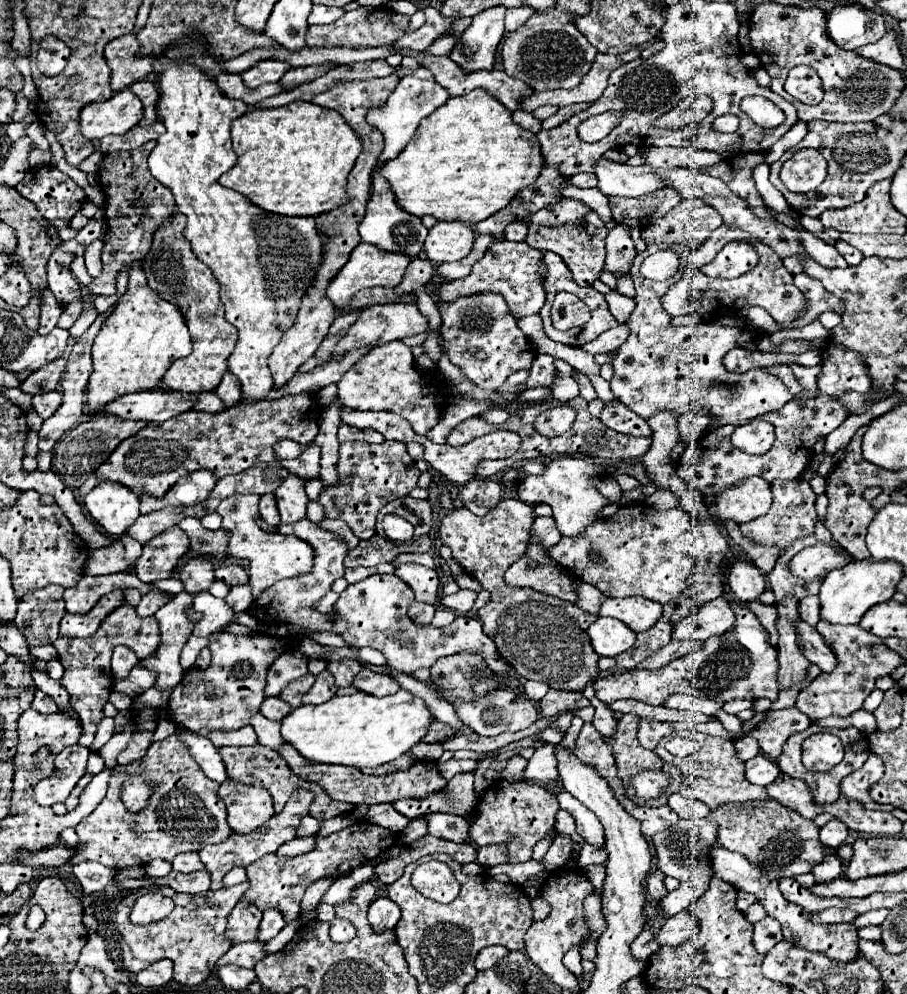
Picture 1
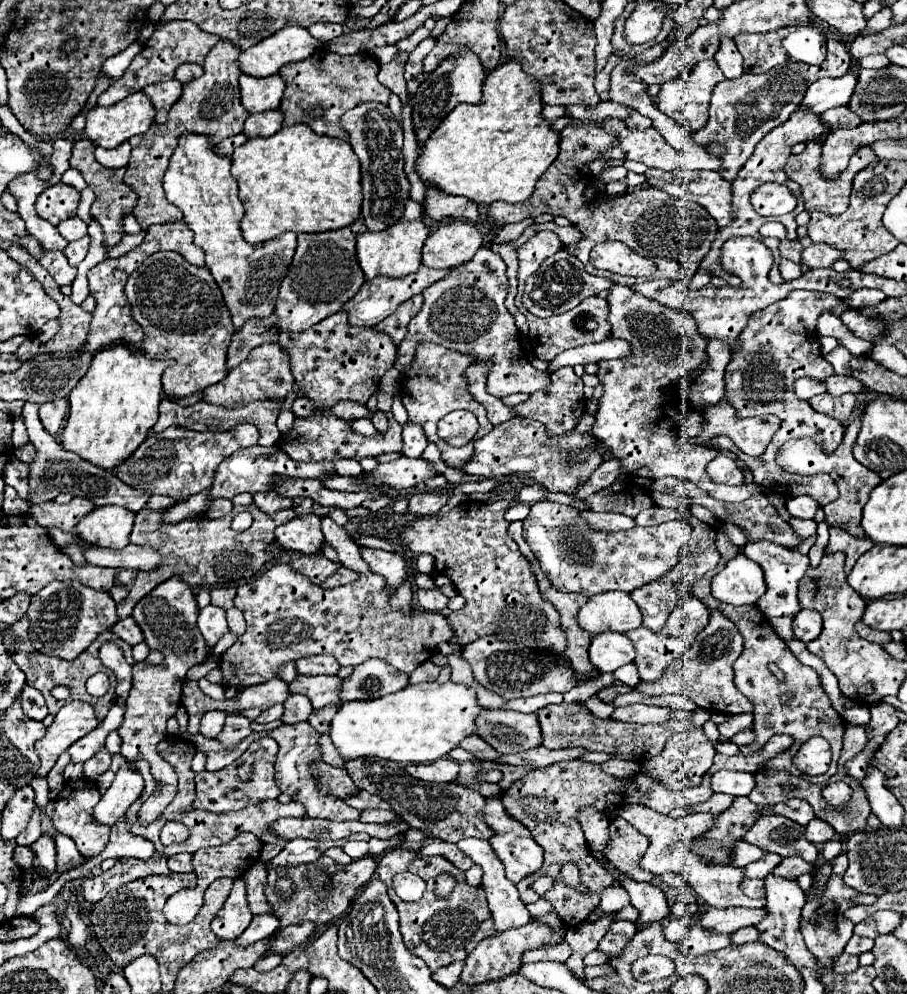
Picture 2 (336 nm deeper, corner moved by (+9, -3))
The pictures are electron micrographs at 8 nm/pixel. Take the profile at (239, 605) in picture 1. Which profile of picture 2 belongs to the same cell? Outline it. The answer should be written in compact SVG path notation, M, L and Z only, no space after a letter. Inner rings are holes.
M205 606L199 612L199 620L197 626L207 642L207 648L213 650L213 646L219 642L219 638L229 632L227 628L227 620L225 620L225 610L217 608L217 606Z

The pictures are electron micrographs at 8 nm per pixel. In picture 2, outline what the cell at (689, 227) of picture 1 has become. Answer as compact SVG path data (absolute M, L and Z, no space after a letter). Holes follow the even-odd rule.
M585 120L571 122L569 126L565 126L561 130L561 152L559 152L557 160L549 166L549 170L537 180L533 196L529 200L517 202L517 204L493 202L487 208L489 220L493 220L497 226L503 226L503 224L519 222L525 218L535 218L543 212L565 216L583 232L583 238L577 244L567 246L567 250L585 264L585 270L589 274L621 276L621 274L597 270L589 262L589 252L595 244L605 242L605 240L619 240L619 242L627 244L629 248L633 248L637 254L653 260L657 270L651 278L691 280L695 276L701 260L707 256L711 242L715 240L715 234L719 230L717 222L697 202L691 202L685 198L673 198L659 188L623 194L623 196L609 200L609 204L605 204L605 202L595 204L597 200L601 200L601 196L587 200L585 190L593 182L589 164L591 164L591 160L595 160L595 156L607 152L613 146L617 146L617 136L613 132L607 132L601 126L597 126L597 122L585 122Z

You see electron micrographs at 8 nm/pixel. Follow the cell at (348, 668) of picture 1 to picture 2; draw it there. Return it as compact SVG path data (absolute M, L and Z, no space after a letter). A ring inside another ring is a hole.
M317 654L317 656L303 656L295 662L297 672L305 676L317 676L317 674L337 674L339 664L329 654Z

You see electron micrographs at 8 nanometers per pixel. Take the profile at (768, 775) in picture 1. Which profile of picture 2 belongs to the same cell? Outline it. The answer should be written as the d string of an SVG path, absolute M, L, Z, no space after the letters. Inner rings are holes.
M719 770L711 776L711 790L723 792L731 796L749 796L753 790L755 780L749 772L735 772L735 770Z

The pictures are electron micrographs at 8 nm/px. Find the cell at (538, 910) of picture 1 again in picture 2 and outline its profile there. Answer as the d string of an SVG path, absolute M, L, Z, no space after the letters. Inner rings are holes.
M561 942L557 948L541 948L527 952L523 956L523 962L537 962L537 960L565 962L571 956L571 948L567 942Z

